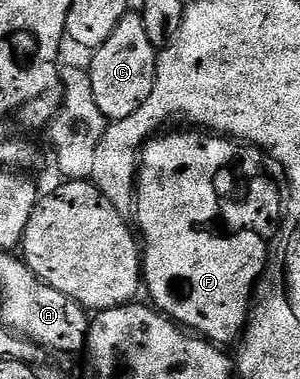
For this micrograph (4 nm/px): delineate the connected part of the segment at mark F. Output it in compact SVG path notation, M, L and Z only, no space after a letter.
M203 130L187 131L191 132L156 135L143 145L137 160L133 220L141 237L141 280L145 285L145 292L151 295L150 303L170 320L202 336L204 340L211 341L212 344L234 345L247 327L257 285L264 279L265 274L259 271L259 268L231 268L227 260L219 260L219 252L223 252L223 256L227 256L227 252L263 252L263 244L259 244L255 236L239 236L239 240L215 240L215 236L207 232L207 220L215 216L211 176L217 175L220 164L226 164L229 150L224 136L208 134Z

